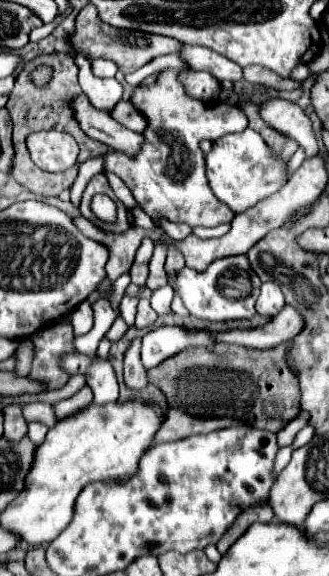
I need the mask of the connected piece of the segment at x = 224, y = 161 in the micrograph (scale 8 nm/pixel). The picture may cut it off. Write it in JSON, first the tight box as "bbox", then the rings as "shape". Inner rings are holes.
{"bbox":[206,129,286,213],"shape":[[[252,129],[228,133],[216,139],[210,153],[206,155],[206,175],[214,195],[234,213],[244,213],[258,201],[274,195],[286,183],[284,163],[272,157],[264,139]]]}

